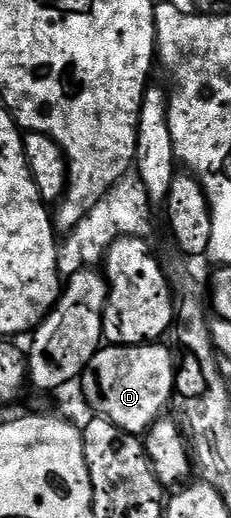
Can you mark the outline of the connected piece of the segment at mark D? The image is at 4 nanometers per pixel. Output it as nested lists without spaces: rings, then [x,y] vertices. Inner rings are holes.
[[[161,342],[115,344],[98,349],[79,379],[80,389],[85,392],[86,400],[96,415],[106,416],[108,420],[115,422],[115,426],[138,434],[148,433],[149,429],[166,415],[165,407],[175,400],[179,364],[174,353],[169,353],[163,345]]]

